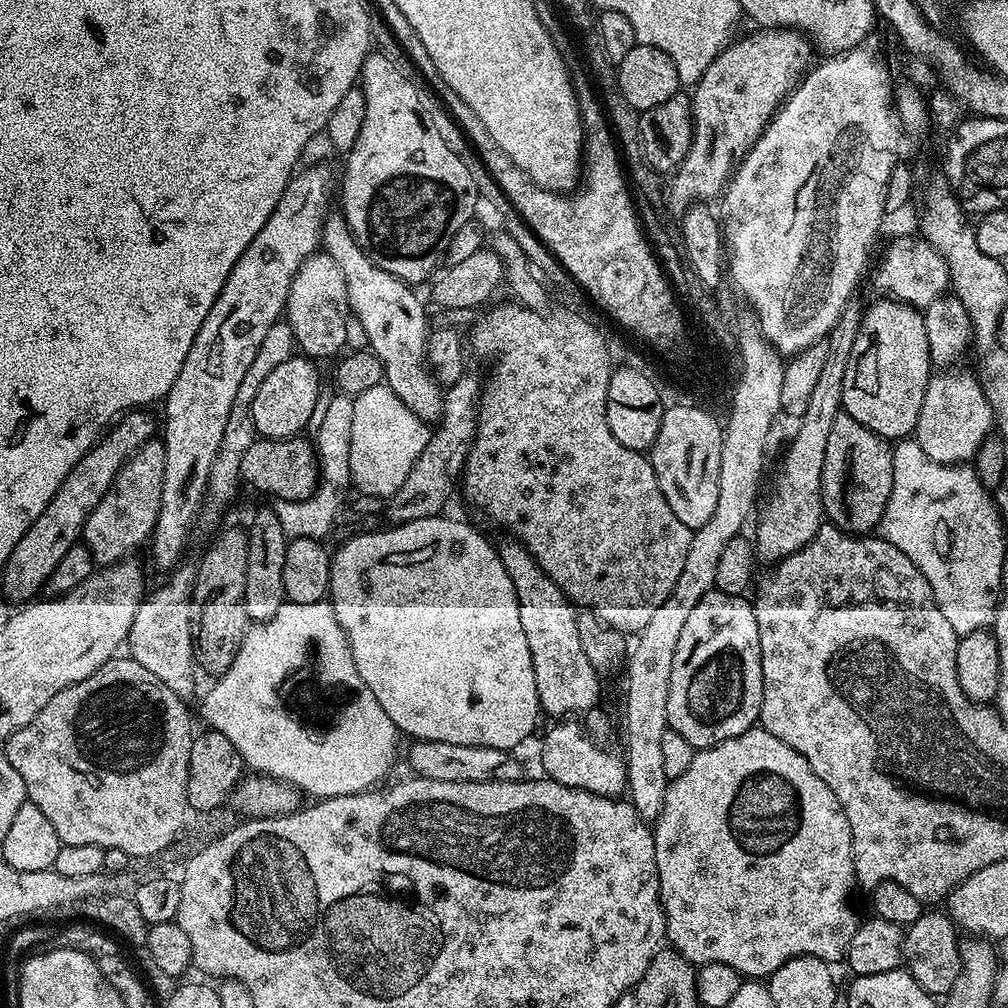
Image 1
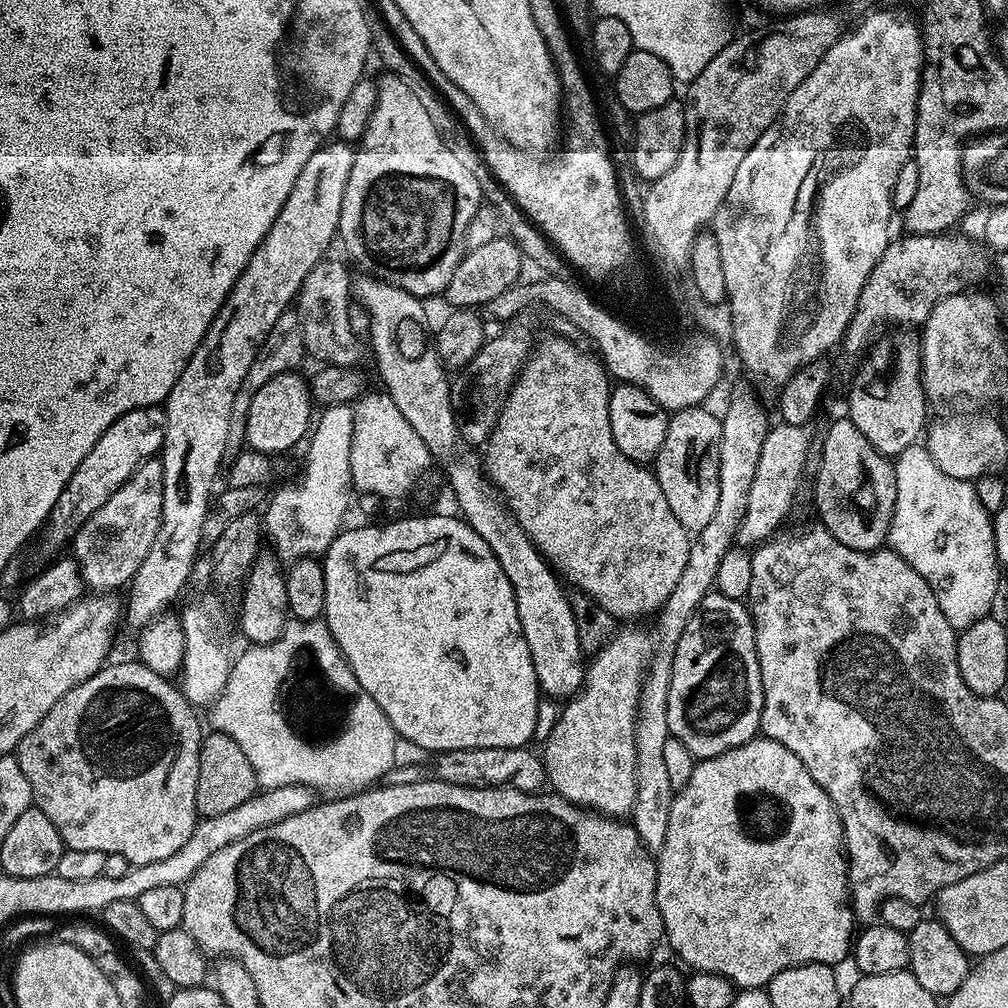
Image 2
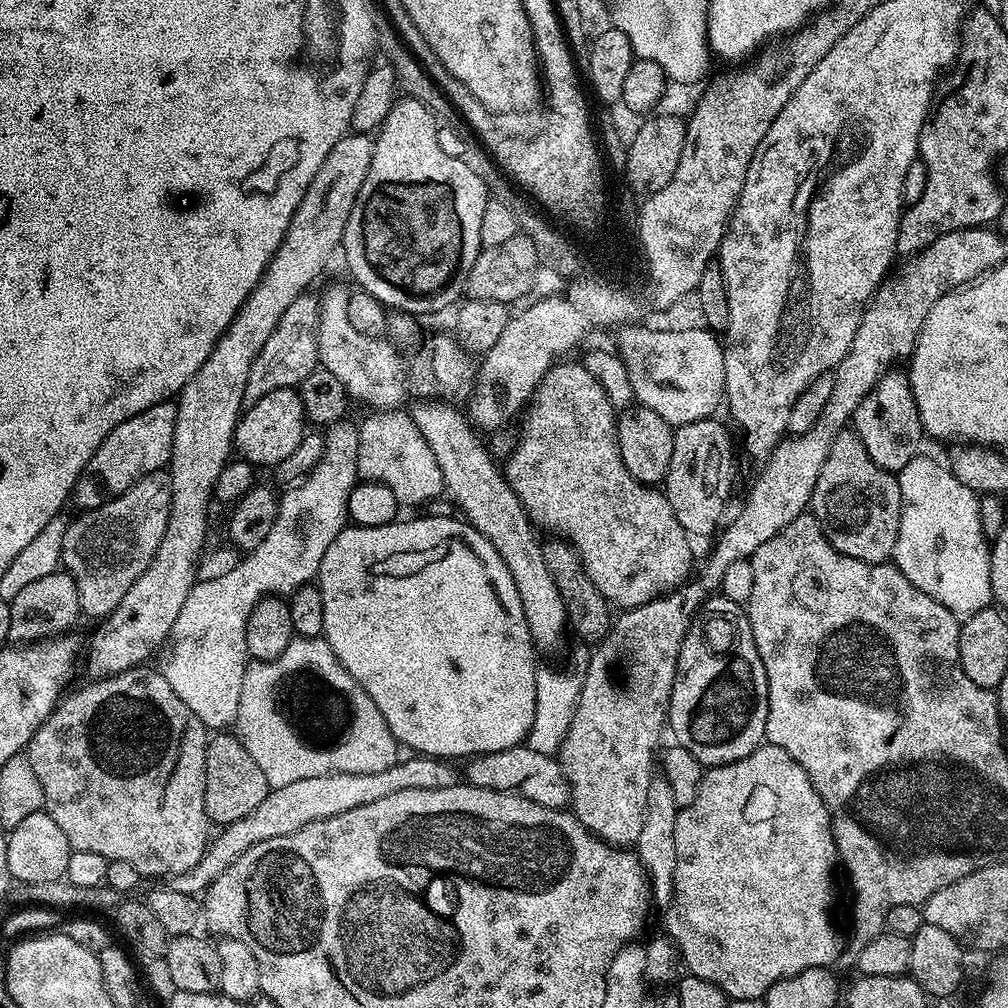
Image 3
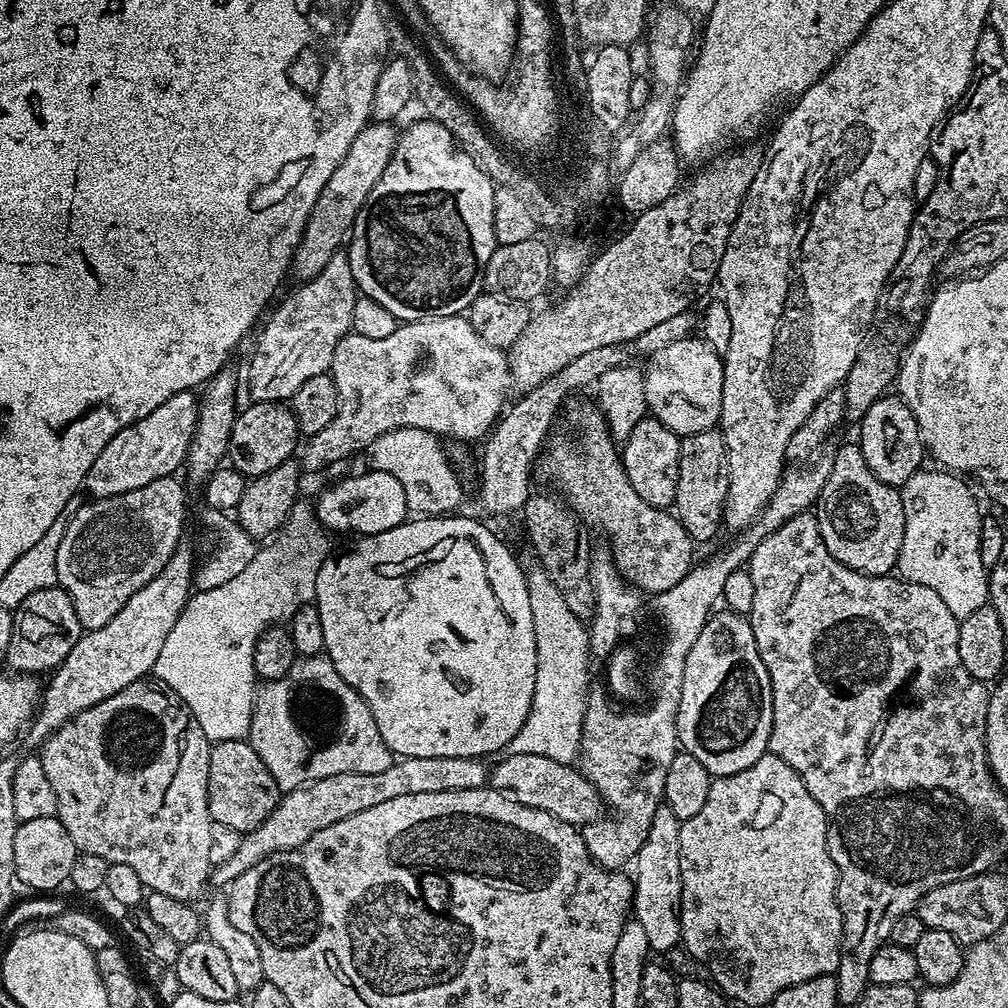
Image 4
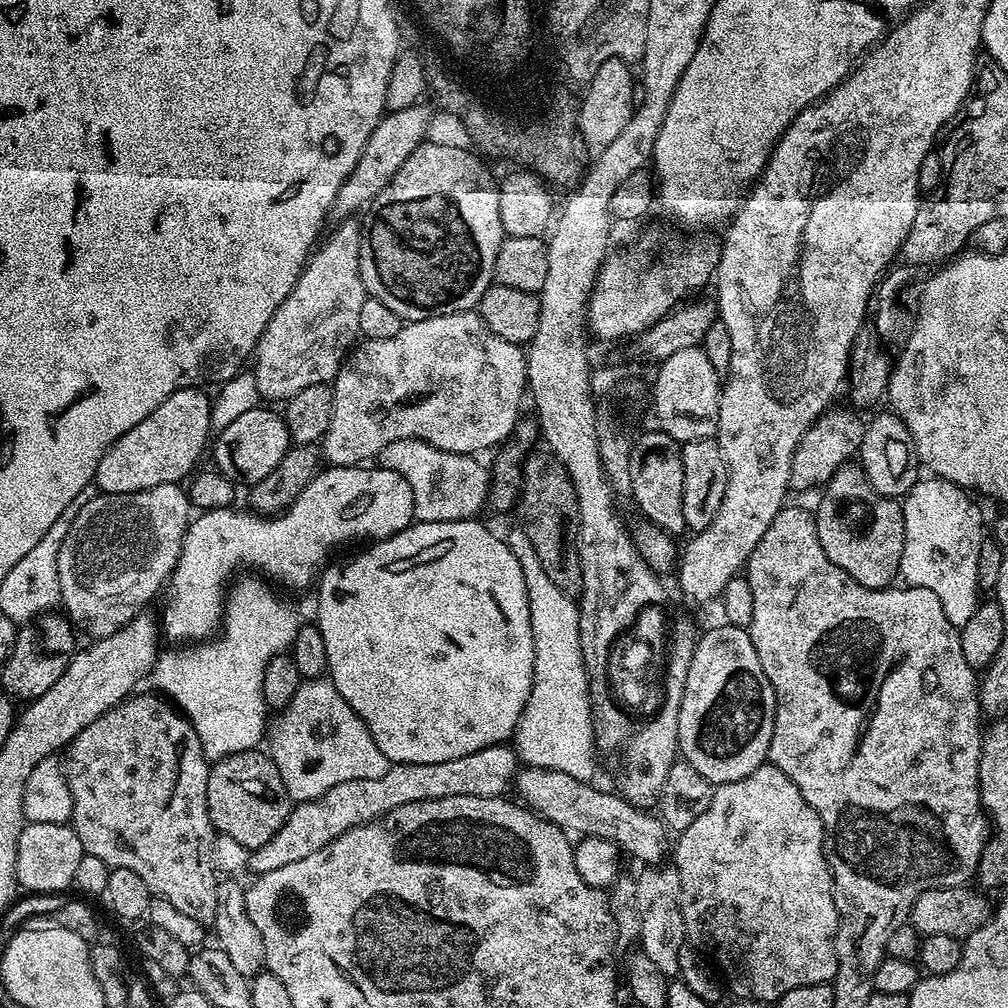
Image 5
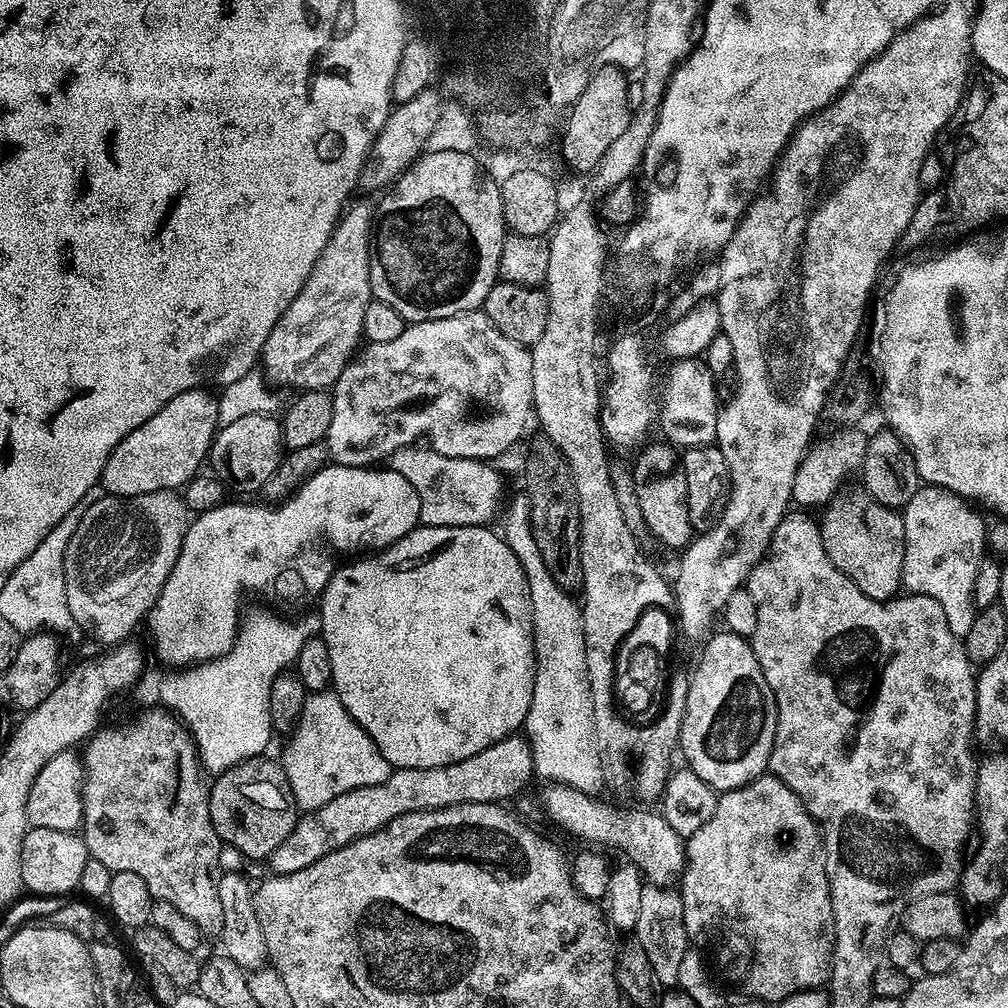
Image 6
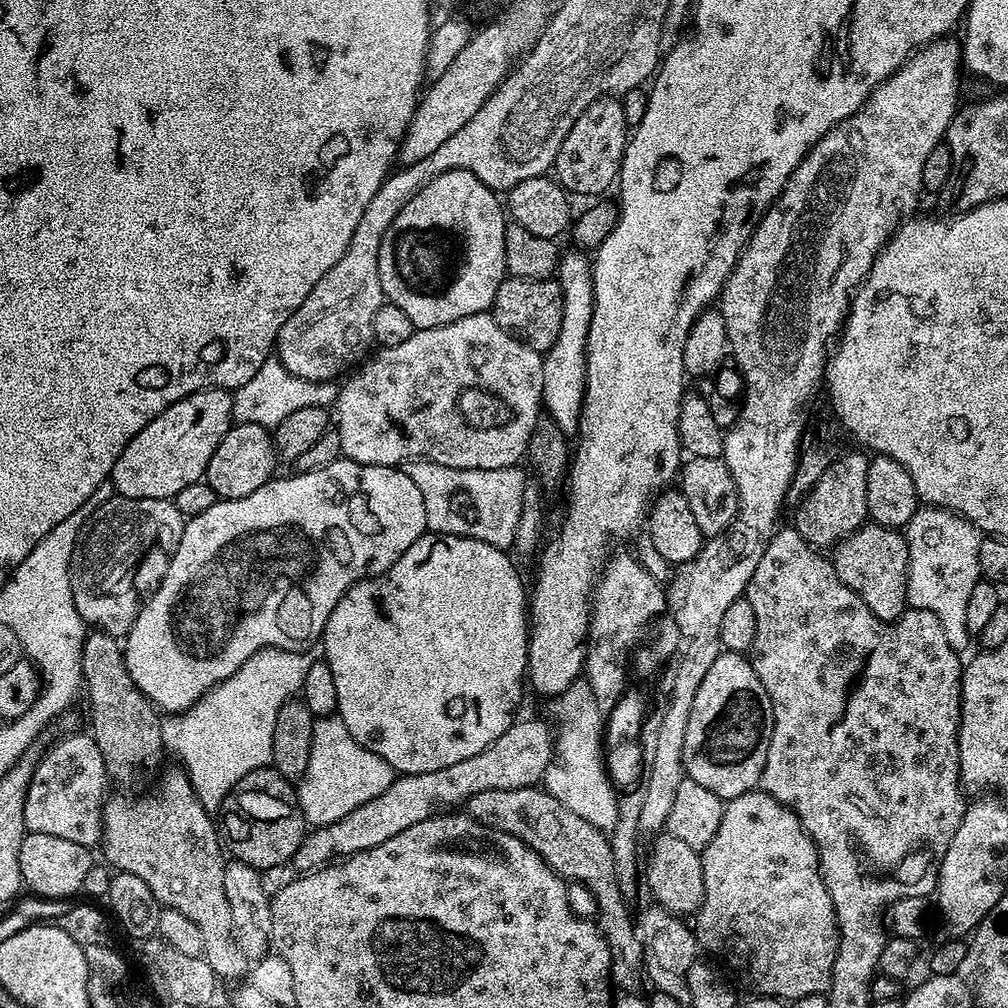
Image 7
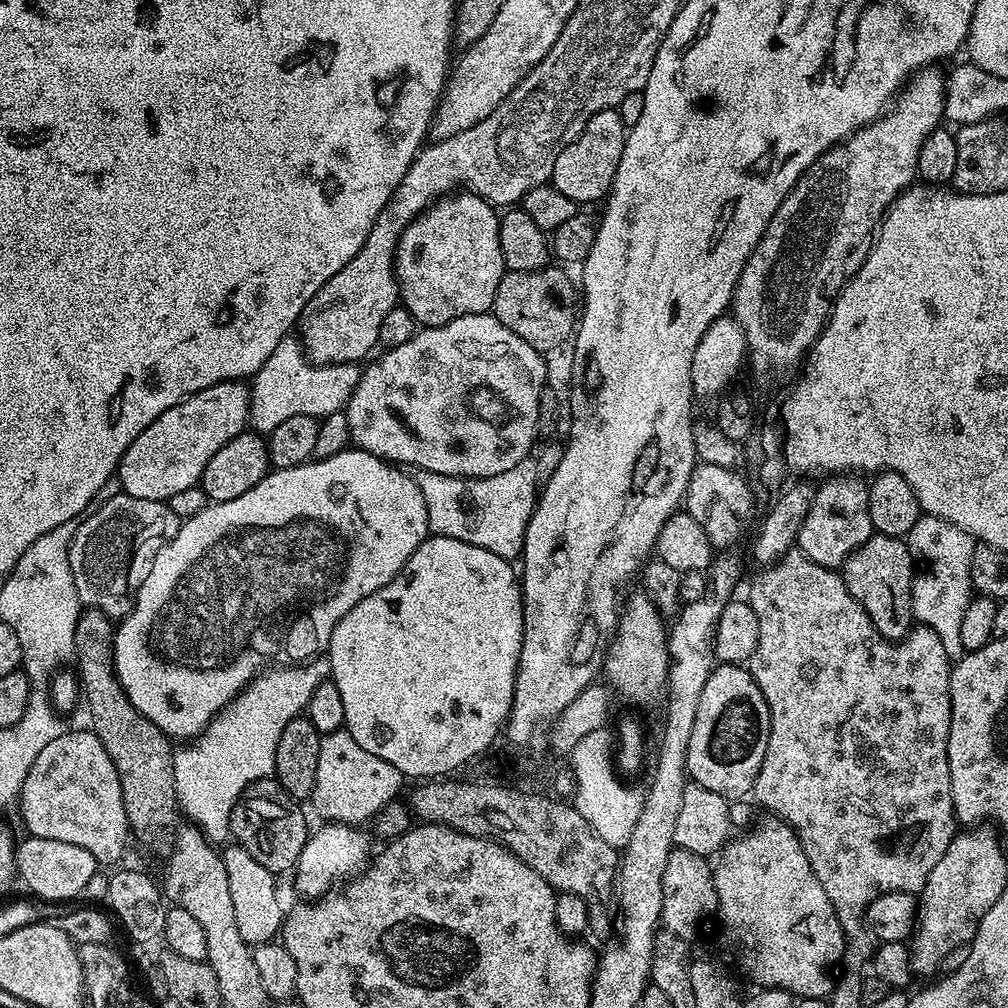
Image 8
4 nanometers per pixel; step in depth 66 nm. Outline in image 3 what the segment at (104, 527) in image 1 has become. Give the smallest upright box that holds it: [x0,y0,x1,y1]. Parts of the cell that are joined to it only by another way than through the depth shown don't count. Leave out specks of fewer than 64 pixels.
[60,471,172,618]

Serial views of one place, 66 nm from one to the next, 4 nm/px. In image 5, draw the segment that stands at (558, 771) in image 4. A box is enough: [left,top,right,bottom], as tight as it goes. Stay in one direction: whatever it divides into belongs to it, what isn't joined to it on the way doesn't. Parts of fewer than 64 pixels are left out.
[514,766,670,865]

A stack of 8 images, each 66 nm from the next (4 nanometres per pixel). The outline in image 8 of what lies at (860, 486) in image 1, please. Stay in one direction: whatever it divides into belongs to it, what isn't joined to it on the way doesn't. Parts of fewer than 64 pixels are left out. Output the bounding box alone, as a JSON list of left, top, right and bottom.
[842,534,914,640]

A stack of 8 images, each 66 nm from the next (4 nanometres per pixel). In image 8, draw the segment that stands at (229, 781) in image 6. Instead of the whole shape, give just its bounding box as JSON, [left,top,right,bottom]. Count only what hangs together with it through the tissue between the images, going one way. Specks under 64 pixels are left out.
[228,778,310,874]

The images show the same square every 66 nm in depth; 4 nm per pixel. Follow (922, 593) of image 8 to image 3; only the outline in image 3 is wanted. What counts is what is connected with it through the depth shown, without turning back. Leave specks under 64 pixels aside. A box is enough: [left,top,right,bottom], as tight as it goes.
[891,454,993,618]

